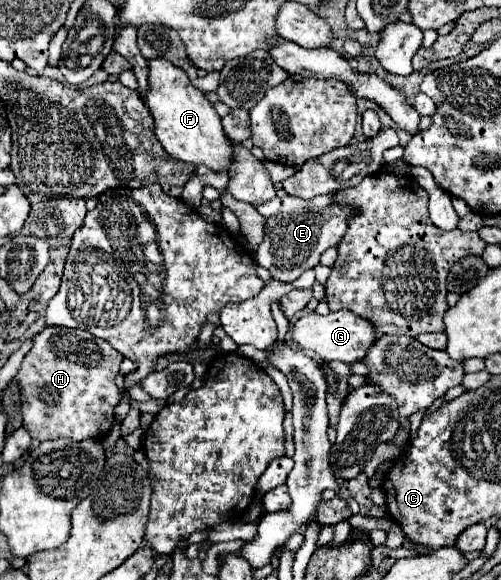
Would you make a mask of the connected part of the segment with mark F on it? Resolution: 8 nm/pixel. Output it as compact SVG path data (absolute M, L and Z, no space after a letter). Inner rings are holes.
M150 59L148 65L150 91L144 103L152 111L152 117L156 117L156 137L160 139L162 147L178 161L228 173L230 165L234 163L234 147L224 135L220 117L212 103L190 83L188 75L184 75L184 71L178 67L172 67L172 63L164 59Z

